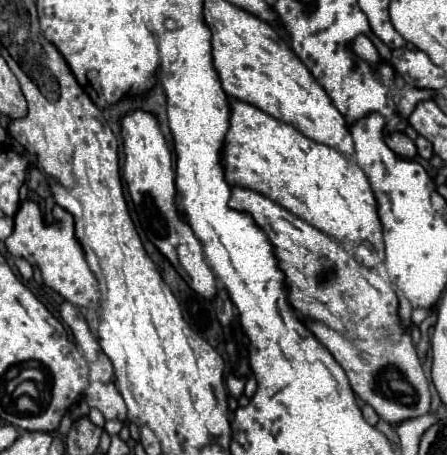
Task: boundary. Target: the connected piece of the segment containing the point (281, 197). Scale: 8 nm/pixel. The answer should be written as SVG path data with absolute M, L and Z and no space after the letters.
M230 97L228 105L230 127L220 157L224 179L230 185L240 185L268 195L268 199L324 231L332 239L350 239L356 245L358 261L366 267L374 267L384 261L382 225L376 211L376 199L368 177L358 163L334 147L304 137L292 125L262 113L250 103Z

